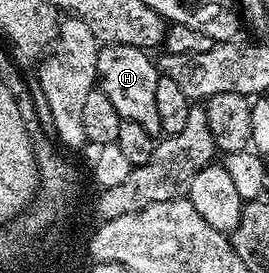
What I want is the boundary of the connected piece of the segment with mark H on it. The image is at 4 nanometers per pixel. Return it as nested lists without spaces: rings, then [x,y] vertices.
[[[101,44],[98,51],[96,84],[104,92],[106,99],[110,99],[110,103],[114,103],[121,121],[138,123],[144,130],[156,135],[160,133],[156,89],[158,79],[162,74],[157,62],[151,61],[148,57],[151,56],[138,47]]]

